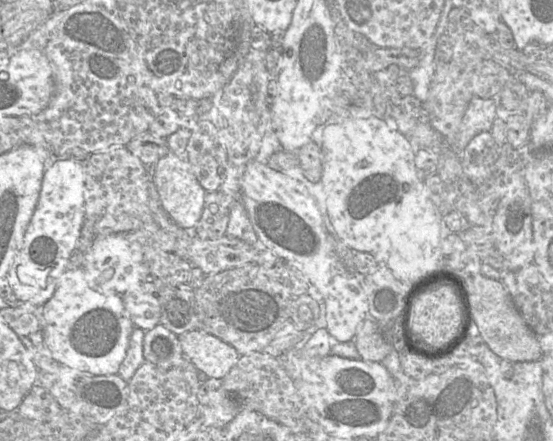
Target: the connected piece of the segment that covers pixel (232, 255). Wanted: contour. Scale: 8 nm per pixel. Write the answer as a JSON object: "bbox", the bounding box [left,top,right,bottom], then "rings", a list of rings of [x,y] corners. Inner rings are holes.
{"bbox":[84,146,260,278],"rings":[[[126,146],[90,154],[84,170],[85,218],[93,227],[95,237],[122,234],[137,241],[142,248],[149,278],[163,278],[179,262],[191,262],[205,275],[254,263],[260,246],[227,235],[213,240],[200,239],[192,232],[188,232],[188,236],[176,236],[160,228],[148,205],[147,169]]]}

